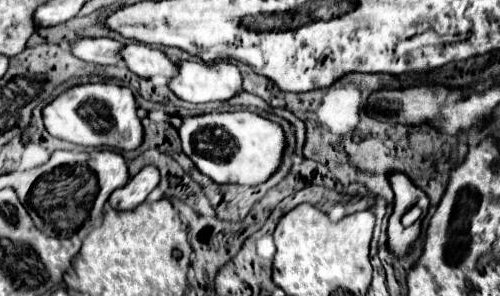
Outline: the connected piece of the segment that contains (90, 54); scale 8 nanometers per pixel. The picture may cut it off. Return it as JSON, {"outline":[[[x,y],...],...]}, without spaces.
{"outline":[[[103,37],[103,39],[79,39],[71,43],[71,53],[83,61],[97,65],[119,65],[123,63],[121,49],[125,45],[121,41]]]}

